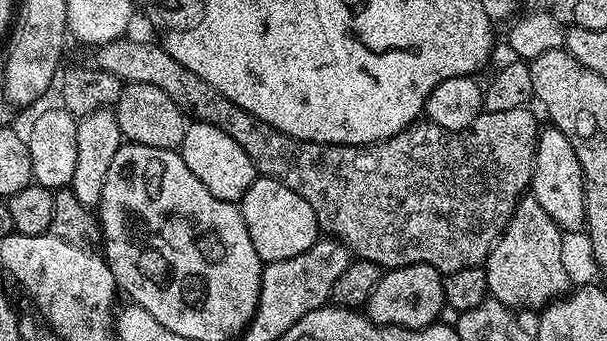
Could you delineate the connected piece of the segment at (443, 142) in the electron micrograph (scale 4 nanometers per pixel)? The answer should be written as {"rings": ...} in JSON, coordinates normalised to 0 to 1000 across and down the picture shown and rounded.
{"rings":[[[206,106],[193,111],[188,123],[176,123],[170,135],[157,138],[155,191],[158,202],[181,211],[204,246],[213,240],[254,246],[254,258],[267,258],[267,270],[273,270],[280,282],[280,293],[287,293],[287,305],[293,305],[293,317],[311,349],[333,364],[353,364],[353,375],[366,375],[366,387],[372,387],[372,399],[379,399],[379,411],[387,411],[399,434],[399,446],[405,446],[405,457],[412,457],[423,513],[458,528],[465,540],[471,540],[471,551],[484,551],[484,563],[491,563],[491,575],[498,575],[498,587],[504,587],[504,598],[511,598],[517,610],[517,633],[535,689],[550,692],[554,707],[567,713],[586,757],[610,762],[633,792],[652,792],[657,780],[674,780],[675,774],[708,774],[717,792],[723,792],[727,806],[733,806],[755,798],[761,786],[797,780],[814,716],[830,689],[830,674],[835,669],[850,604],[876,543],[886,367],[883,370],[883,346],[875,334],[870,311],[840,317],[835,328],[792,328],[781,352],[778,375],[763,387],[722,375],[722,364],[703,352],[687,352],[674,364],[662,387],[643,399],[634,416],[613,416],[606,428],[552,428],[511,411],[491,411],[484,399],[471,399],[471,387],[458,387],[458,375],[438,364],[438,352],[425,352],[425,340],[418,340],[405,317],[399,317],[395,302],[387,299],[364,255],[346,246],[334,214],[318,205],[315,191],[305,188],[292,161],[273,152],[269,135],[255,120],[250,120],[252,126],[216,123],[214,114],[216,109]]]}

